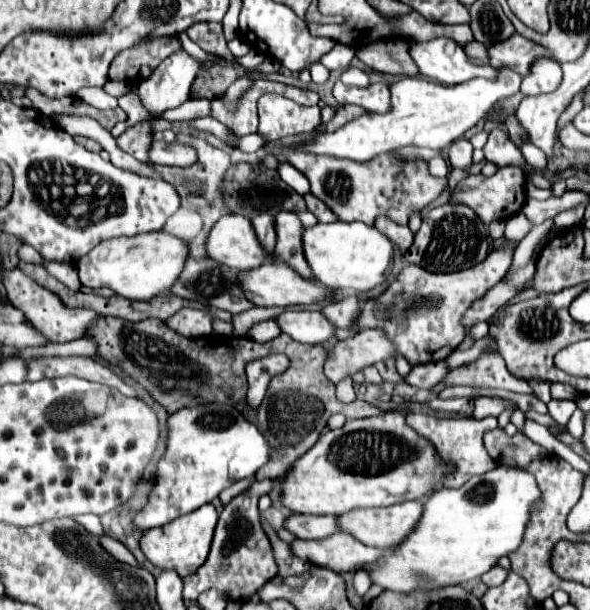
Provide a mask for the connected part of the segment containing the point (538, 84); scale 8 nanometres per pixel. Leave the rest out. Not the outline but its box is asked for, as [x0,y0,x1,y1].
[522,58,562,96]

